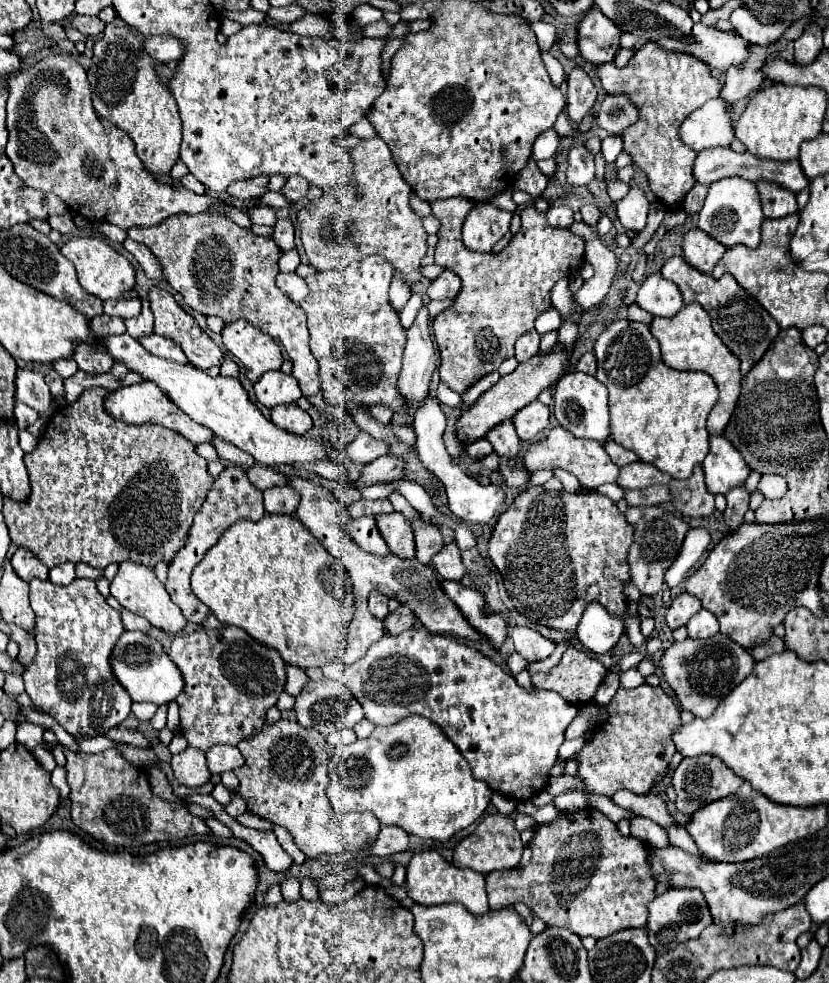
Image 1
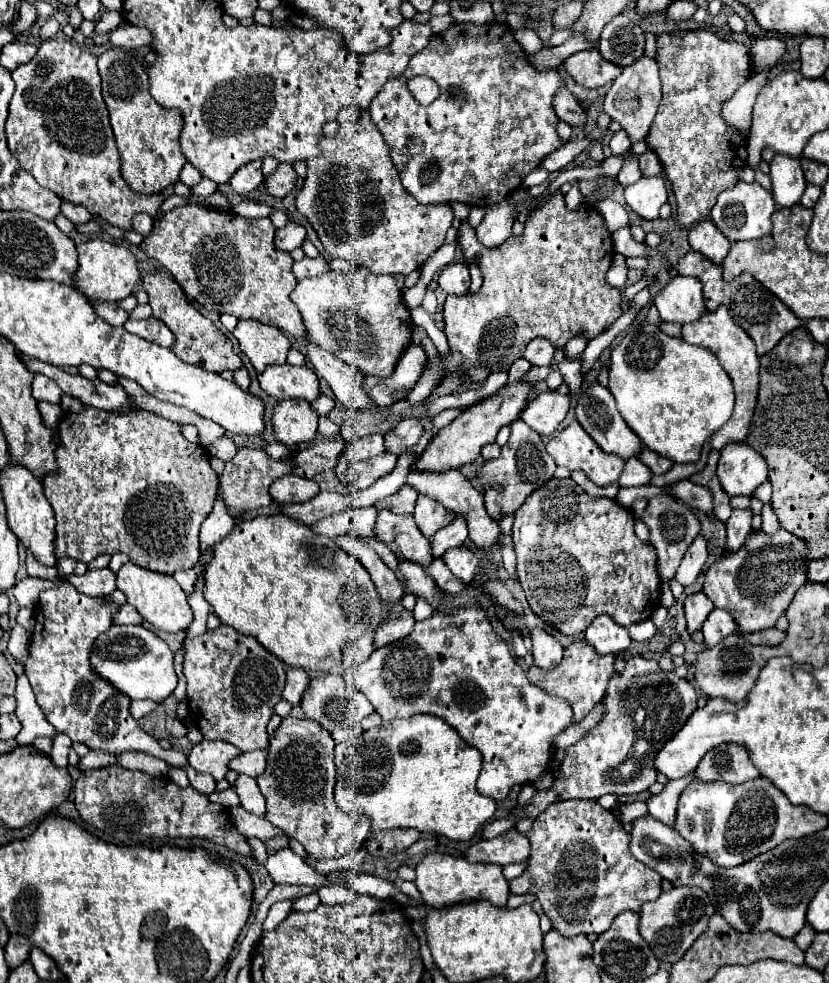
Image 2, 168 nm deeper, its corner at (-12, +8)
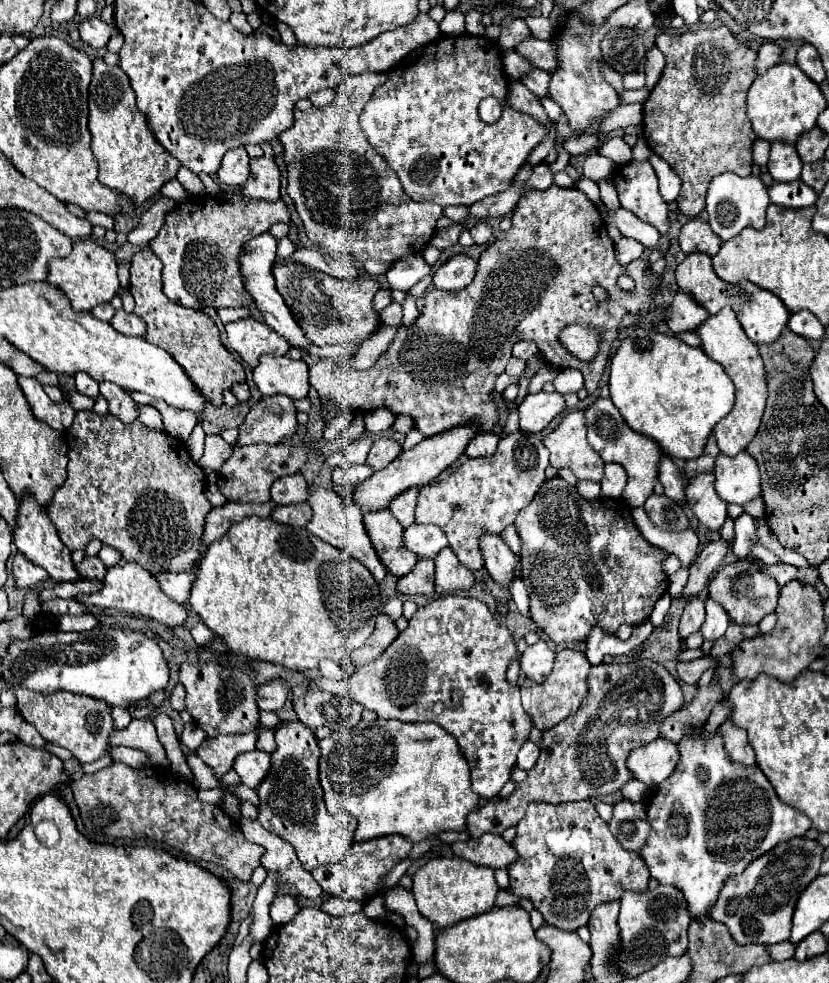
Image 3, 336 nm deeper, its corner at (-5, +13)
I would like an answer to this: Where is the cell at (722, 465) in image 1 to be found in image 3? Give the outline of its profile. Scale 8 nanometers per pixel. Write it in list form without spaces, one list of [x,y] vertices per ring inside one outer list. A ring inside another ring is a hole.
[[[748,452],[738,456],[722,456],[714,464],[716,492],[724,502],[746,504],[760,494],[760,472],[756,460]]]

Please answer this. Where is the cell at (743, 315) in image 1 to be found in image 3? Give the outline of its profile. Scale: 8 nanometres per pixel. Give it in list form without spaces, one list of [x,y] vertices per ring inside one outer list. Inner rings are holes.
[[[700,252],[688,254],[684,258],[684,262],[680,262],[676,268],[676,280],[678,280],[678,286],[684,288],[686,292],[690,292],[694,296],[694,300],[698,300],[710,314],[716,314],[720,308],[730,306],[736,312],[736,318],[742,324],[746,336],[758,346],[772,344],[788,324],[790,312],[778,296],[774,296],[772,292],[768,292],[764,288],[758,288],[750,280],[740,280],[738,284],[726,284],[712,270],[712,260],[708,254],[700,254]]]

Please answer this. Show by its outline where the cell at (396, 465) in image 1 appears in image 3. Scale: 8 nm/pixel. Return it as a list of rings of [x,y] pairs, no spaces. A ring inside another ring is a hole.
[[[354,464],[354,466],[348,466],[348,468],[334,468],[332,470],[332,480],[334,480],[334,484],[356,488],[366,478],[370,478],[374,472],[376,470],[368,468],[368,464]]]

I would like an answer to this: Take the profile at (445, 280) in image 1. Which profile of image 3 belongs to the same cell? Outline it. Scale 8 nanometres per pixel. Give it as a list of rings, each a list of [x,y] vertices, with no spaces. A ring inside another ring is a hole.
[[[456,254],[434,272],[434,286],[440,290],[462,290],[472,282],[476,262],[466,254]]]

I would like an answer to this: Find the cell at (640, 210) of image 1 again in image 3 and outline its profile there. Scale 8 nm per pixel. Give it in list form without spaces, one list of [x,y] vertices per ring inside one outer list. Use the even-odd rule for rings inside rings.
[[[648,160],[620,166],[612,174],[612,182],[616,182],[622,208],[652,224],[660,234],[668,232],[668,204],[658,194],[658,178]]]

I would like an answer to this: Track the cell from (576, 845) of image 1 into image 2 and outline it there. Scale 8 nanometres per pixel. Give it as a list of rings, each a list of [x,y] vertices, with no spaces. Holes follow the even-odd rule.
[[[593,799],[553,803],[537,817],[537,821],[533,821],[533,827],[527,831],[527,839],[531,841],[527,867],[517,879],[509,883],[509,889],[517,895],[533,893],[539,899],[543,913],[551,919],[553,929],[557,929],[565,937],[573,937],[579,933],[605,933],[617,913],[625,909],[637,913],[637,909],[645,901],[655,901],[661,895],[661,875],[655,869],[639,863],[629,853],[627,831],[621,827],[613,811],[603,809]]]

